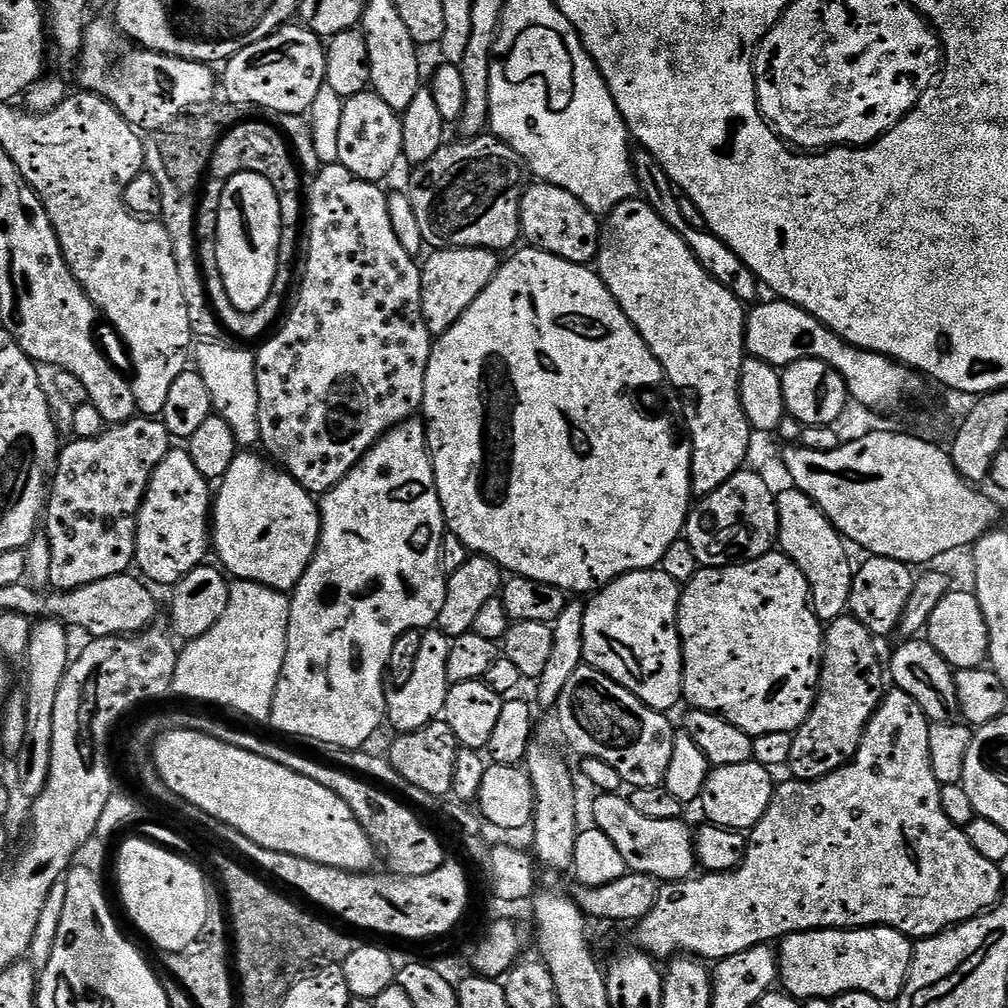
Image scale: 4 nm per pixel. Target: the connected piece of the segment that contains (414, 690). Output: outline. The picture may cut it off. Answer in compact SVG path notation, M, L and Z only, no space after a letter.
M428 630L423 633L420 645L416 648L416 661L412 664L412 673L408 681L388 696L387 723L393 724L397 733L416 732L433 723L443 713L444 703L448 697L449 683L446 674L446 662L450 659L452 640L439 630Z

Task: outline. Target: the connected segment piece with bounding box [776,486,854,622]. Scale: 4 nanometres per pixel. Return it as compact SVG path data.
M793 486L787 488L785 492L776 492L779 551L791 558L798 570L802 570L816 617L821 622L837 620L849 611L848 603L852 597L854 563L848 557L849 541L841 536L827 514L808 494Z

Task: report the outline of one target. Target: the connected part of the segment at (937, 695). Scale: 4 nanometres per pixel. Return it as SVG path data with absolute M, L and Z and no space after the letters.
M905 639L904 645L890 656L890 680L900 687L899 691L916 704L932 724L950 724L960 716L960 702L956 693L956 672L934 650L927 639Z

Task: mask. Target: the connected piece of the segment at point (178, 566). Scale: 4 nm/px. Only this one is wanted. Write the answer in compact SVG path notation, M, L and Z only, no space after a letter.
M186 450L176 451L169 451L167 458L152 472L152 481L148 483L148 492L136 519L134 564L144 571L143 579L153 585L179 584L205 563L204 555L208 552L208 544L210 546L213 489L198 466L192 464L192 455Z

